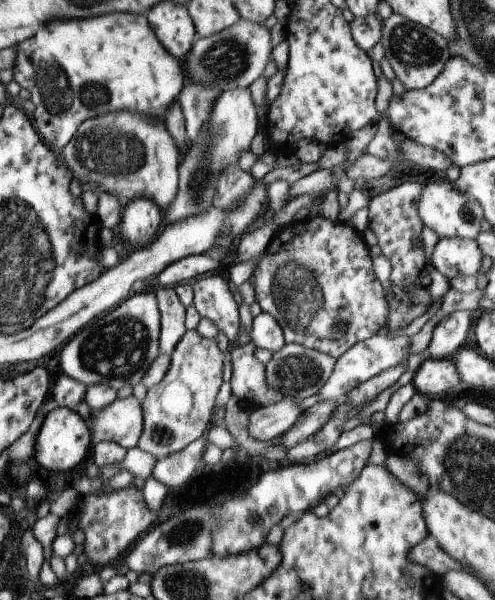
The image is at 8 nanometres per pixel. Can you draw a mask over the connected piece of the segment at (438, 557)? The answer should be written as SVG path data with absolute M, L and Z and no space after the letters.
M430 534L410 550L408 558L427 568L431 575L439 576L441 579L448 570L463 570L462 564L444 552Z

